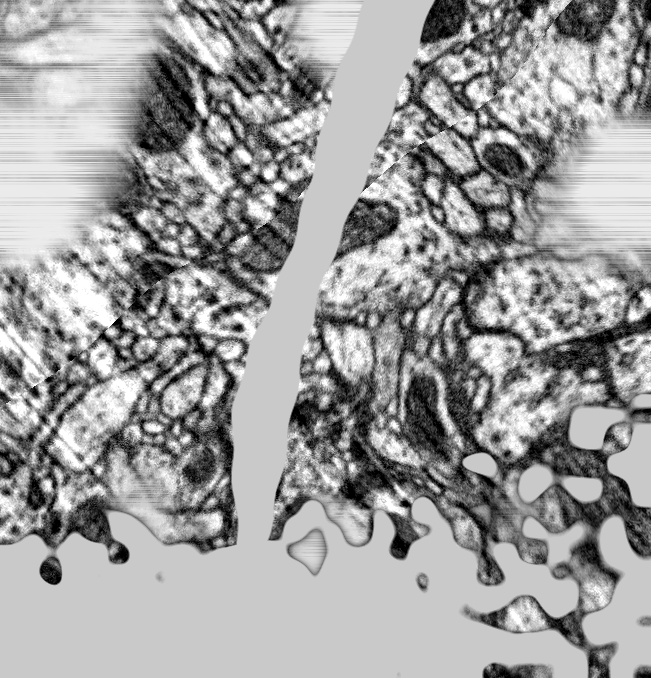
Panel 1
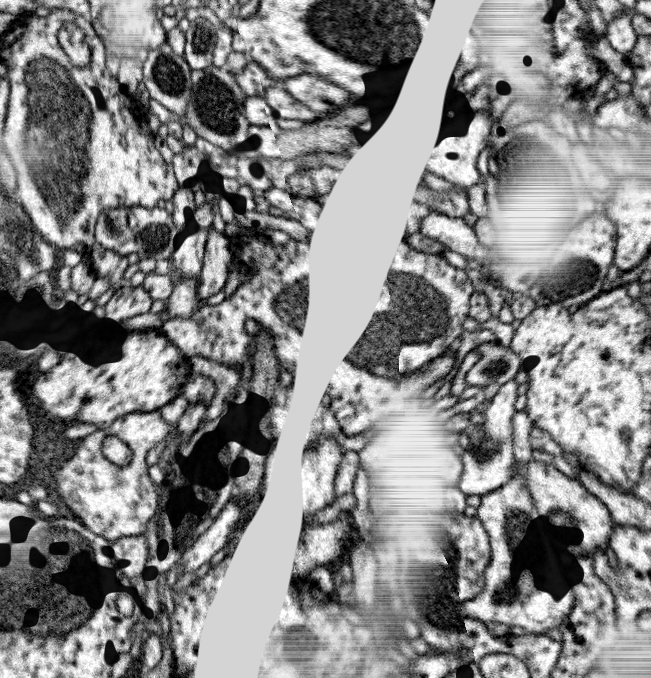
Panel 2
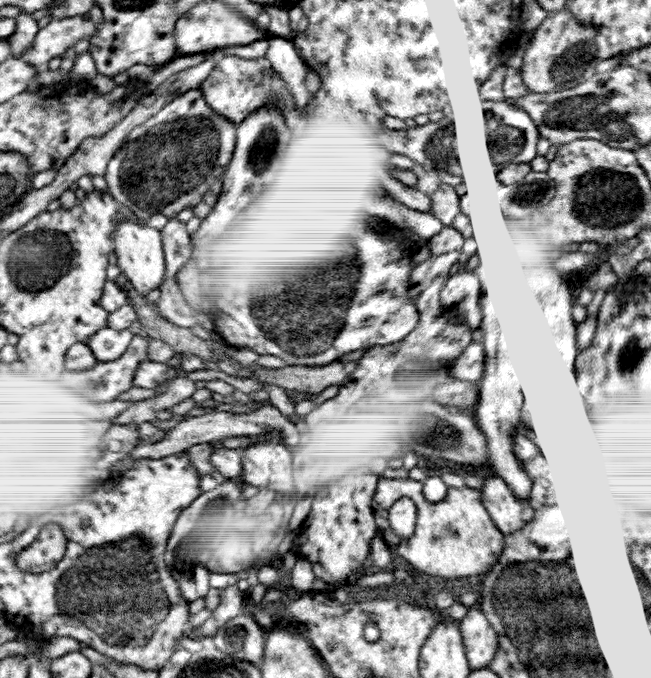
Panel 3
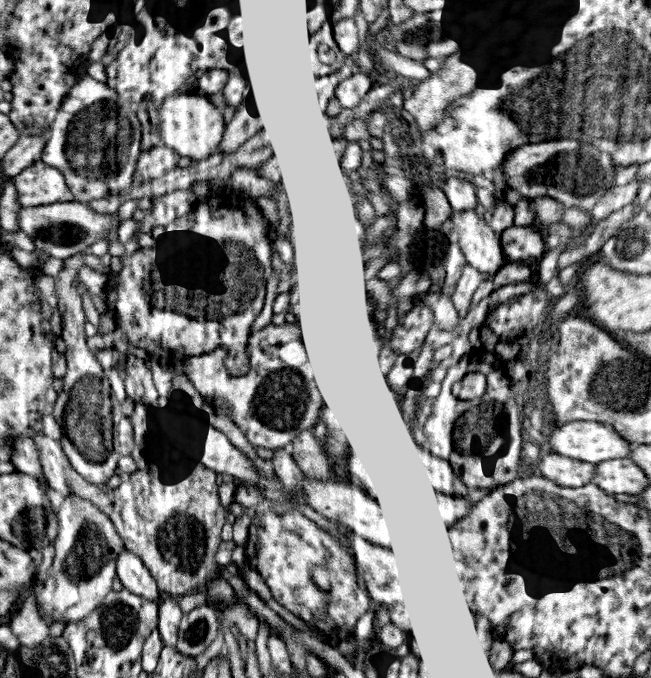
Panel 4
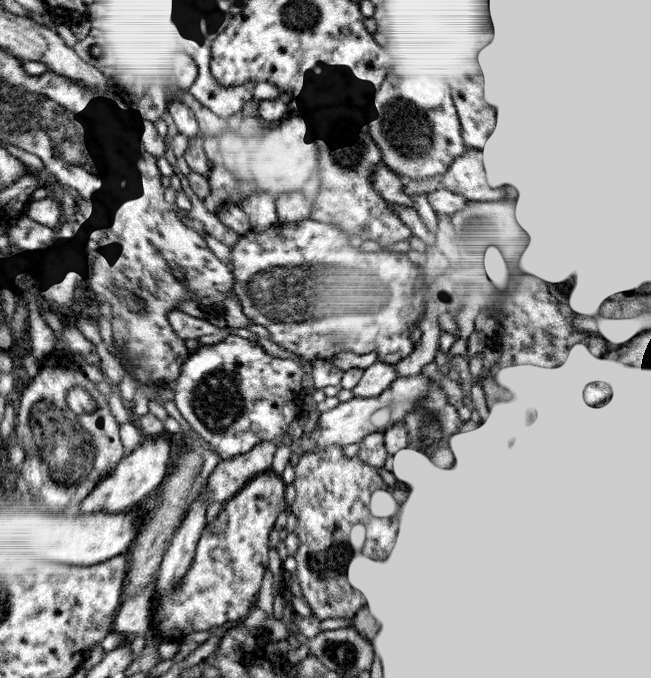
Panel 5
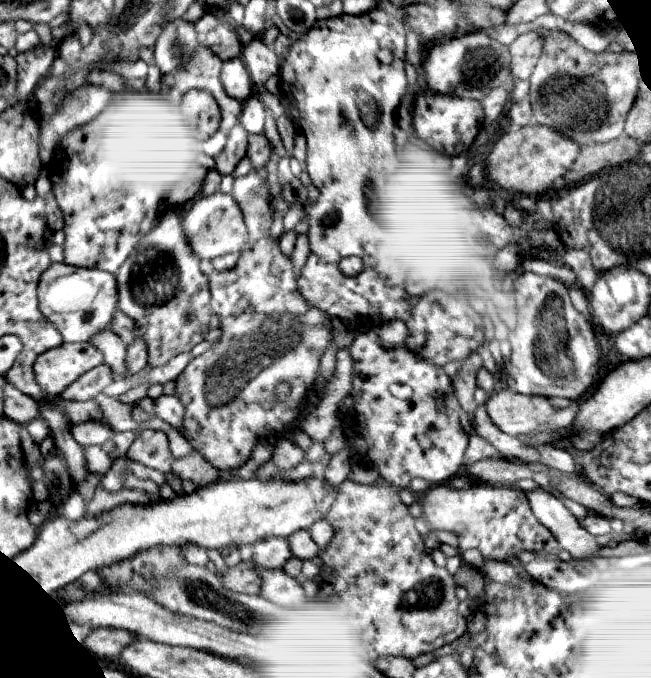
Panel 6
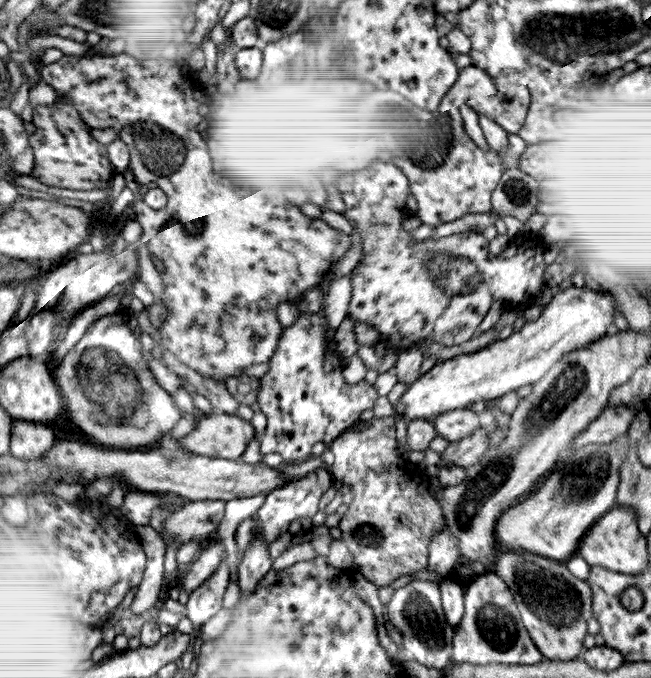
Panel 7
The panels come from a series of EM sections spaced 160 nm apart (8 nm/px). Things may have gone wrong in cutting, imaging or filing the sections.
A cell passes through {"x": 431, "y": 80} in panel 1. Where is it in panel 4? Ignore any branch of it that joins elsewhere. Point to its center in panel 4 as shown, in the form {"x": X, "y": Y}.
{"x": 482, "y": 249}

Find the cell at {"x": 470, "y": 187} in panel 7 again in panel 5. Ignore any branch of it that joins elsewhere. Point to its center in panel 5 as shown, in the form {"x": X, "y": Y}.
{"x": 346, "y": 157}

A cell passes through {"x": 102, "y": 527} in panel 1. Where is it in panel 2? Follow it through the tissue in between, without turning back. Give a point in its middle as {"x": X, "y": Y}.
{"x": 591, "y": 629}

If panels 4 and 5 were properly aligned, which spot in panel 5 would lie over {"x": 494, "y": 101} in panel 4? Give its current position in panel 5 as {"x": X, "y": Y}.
{"x": 59, "y": 114}

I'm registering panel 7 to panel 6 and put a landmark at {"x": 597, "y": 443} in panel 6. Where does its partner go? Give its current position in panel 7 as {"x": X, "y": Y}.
{"x": 139, "y": 506}

